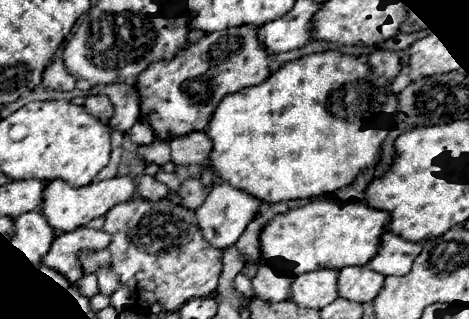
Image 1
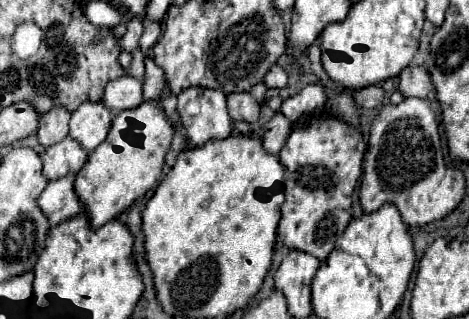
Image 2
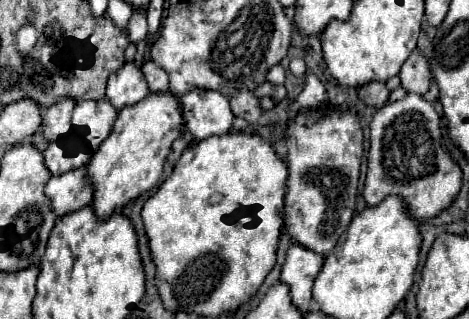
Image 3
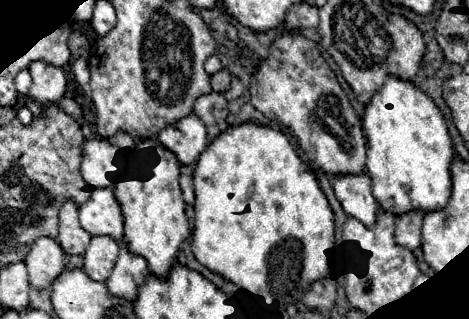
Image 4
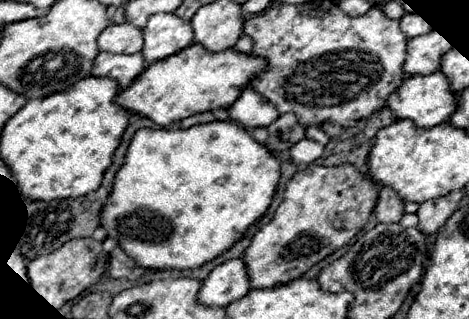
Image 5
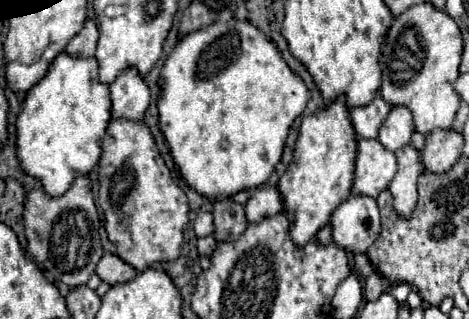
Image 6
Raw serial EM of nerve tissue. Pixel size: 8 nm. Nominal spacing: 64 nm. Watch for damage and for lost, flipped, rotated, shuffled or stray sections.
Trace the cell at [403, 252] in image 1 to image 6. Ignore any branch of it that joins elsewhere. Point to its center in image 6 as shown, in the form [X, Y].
[366, 120]

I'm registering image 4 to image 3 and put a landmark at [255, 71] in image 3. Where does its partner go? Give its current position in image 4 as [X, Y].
[195, 78]

